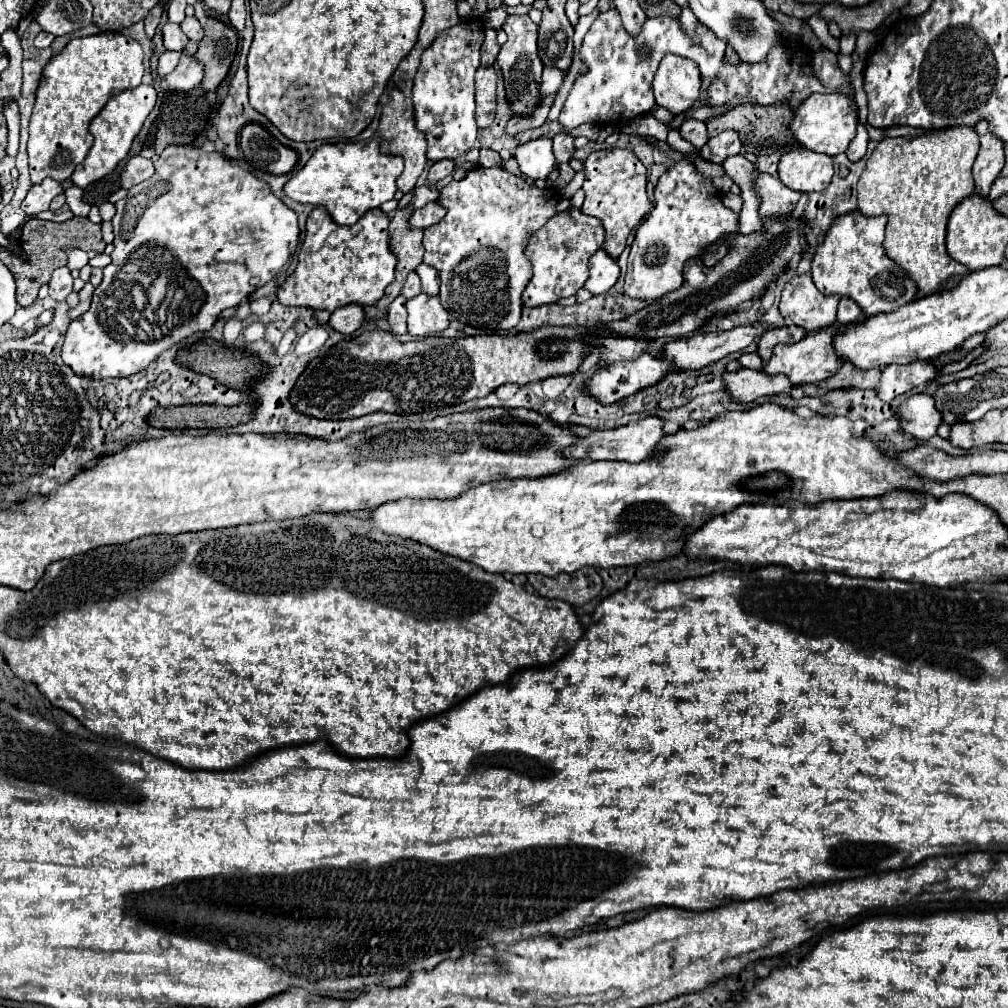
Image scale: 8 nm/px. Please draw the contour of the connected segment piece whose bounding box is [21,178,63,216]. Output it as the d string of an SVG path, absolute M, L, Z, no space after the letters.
M49 178L49 180L43 180L41 184L33 186L33 188L27 192L27 196L25 196L21 208L23 208L23 212L25 212L27 216L37 216L39 212L49 210L51 200L53 200L55 196L59 196L61 192L63 192L63 188L61 188L59 182L55 182L55 180L51 180L51 178Z

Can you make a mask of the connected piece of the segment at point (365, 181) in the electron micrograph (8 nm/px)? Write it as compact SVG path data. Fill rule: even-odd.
M379 140L323 144L313 152L307 164L291 176L291 180L283 186L283 192L299 204L325 208L335 224L347 226L355 224L367 210L393 200L397 190L395 180L401 172L401 158L381 154Z

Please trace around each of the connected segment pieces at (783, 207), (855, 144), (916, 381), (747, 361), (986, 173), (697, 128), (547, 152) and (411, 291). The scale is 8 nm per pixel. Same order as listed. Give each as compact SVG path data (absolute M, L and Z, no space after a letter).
M757 170L757 176L753 178L753 190L757 190L757 196L761 198L759 204L759 216L785 216L793 212L797 200L801 198L801 192L795 192L787 188L777 176L765 174Z
M859 124L859 126L857 126L857 134L855 134L853 142L849 144L849 148L847 148L847 152L845 152L847 158L853 160L853 162L861 160L861 158L865 156L865 152L867 152L867 142L869 142L867 128L865 128L865 124Z
M921 360L917 364L907 364L907 366L891 364L881 374L881 384L879 384L877 394L883 402L891 402L893 398L933 380L935 372L937 372L937 368L925 360Z
M743 354L739 358L739 364L743 368L751 368L751 370L761 370L763 368L763 362L761 362L761 358L757 354Z
M985 122L975 126L981 142L981 150L977 154L975 166L973 166L973 178L975 178L975 192L983 198L989 198L989 190L993 182L999 178L1001 168L1005 166L1005 154L1003 154L1003 142L993 136Z
M687 118L687 120L681 124L679 132L681 132L681 136L683 136L687 142L691 142L695 148L703 148L705 142L709 140L709 138L707 138L707 130L705 130L705 122L699 122L699 120L695 120L695 118Z
M539 138L527 144L521 144L515 152L515 158L519 162L523 176L531 180L547 180L553 168L557 166L549 138Z
M411 272L411 274L409 274L409 278L407 278L401 294L403 294L407 300L413 298L413 296L417 296L417 294L421 294L421 282L419 282L417 272Z

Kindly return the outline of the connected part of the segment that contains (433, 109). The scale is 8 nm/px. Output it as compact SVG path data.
M461 20L457 26L441 32L435 42L421 56L421 64L413 86L413 108L415 126L425 134L427 158L437 160L457 160L467 150L473 148L477 138L475 124L475 100L473 100L473 76L481 66L479 50L483 44L481 22Z

